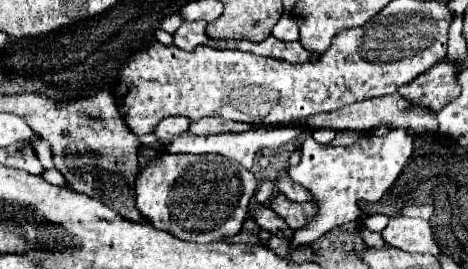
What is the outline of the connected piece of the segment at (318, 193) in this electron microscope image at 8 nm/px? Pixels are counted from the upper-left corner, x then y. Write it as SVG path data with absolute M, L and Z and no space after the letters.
M390 130L384 136L364 136L352 146L322 146L314 142L310 136L302 144L300 164L290 168L290 178L304 186L312 194L312 204L316 206L316 216L308 220L302 230L294 230L292 234L291 253L297 246L310 244L318 240L332 228L354 222L360 218L358 202L378 202L382 194L394 184L404 164L412 156L414 140L406 134L406 130Z

